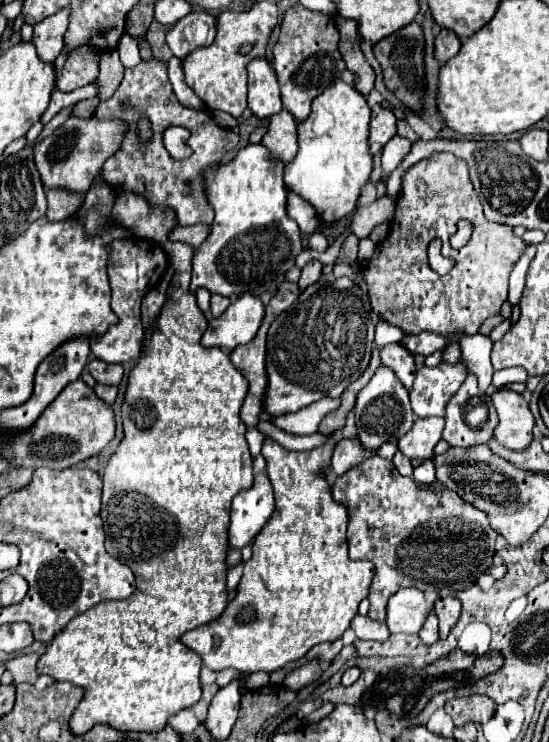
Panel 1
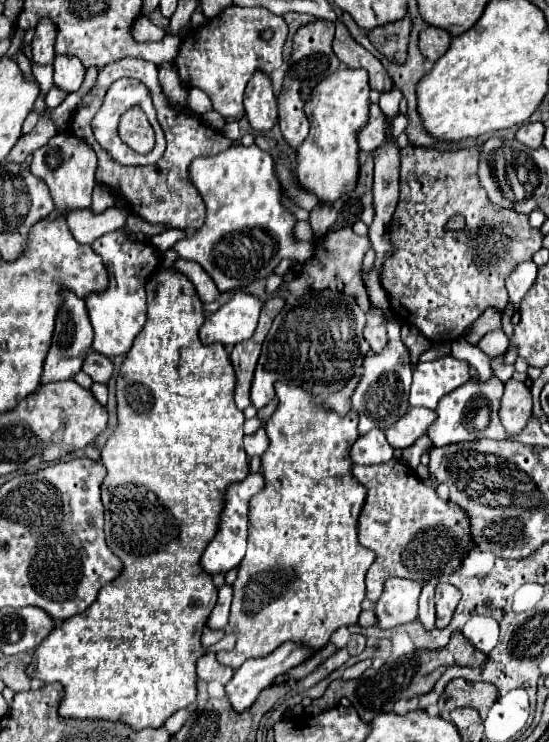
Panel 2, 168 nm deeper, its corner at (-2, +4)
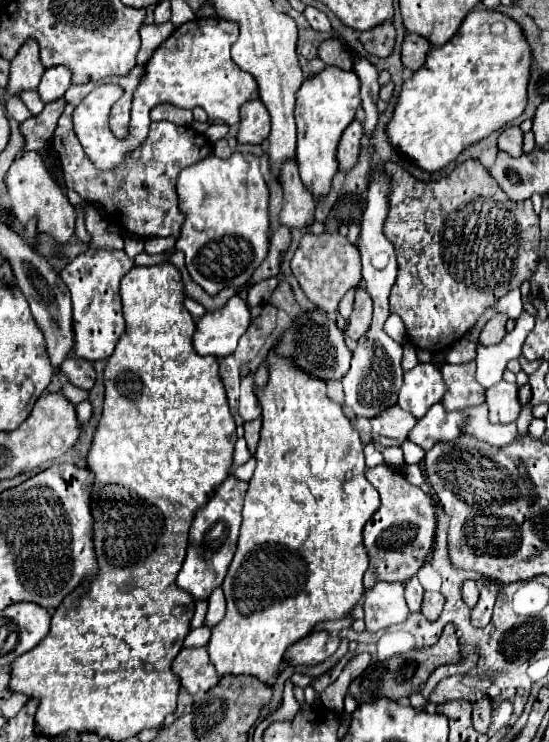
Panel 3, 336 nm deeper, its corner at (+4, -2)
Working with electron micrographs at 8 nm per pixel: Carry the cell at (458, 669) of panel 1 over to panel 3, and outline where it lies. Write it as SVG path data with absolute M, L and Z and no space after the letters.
M447 624L439 642L431 648L421 648L421 650L409 650L405 654L393 656L391 660L385 662L375 662L371 664L361 676L357 676L351 686L349 686L349 694L357 700L357 704L367 704L369 700L377 700L381 696L389 698L389 700L399 700L405 696L411 696L415 692L419 692L423 688L423 684L427 682L429 674L439 668L441 664L457 664L461 662L461 650L459 650L459 640L455 636L455 628L453 624Z

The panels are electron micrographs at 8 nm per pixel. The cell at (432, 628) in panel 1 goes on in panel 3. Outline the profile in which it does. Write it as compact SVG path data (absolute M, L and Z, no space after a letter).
M413 576L407 586L405 586L405 600L411 612L421 612L421 604L423 604L423 586L419 584L417 576Z

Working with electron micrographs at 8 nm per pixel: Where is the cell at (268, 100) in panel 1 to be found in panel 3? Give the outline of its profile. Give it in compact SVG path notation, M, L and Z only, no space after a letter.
M249 100L241 106L239 144L261 144L269 136L269 114L261 100Z

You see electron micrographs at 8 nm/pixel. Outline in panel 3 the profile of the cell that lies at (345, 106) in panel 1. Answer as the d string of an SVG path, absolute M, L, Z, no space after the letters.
M327 66L323 72L305 80L297 92L297 164L301 182L313 194L323 198L331 192L333 176L337 174L337 144L343 130L355 120L355 110L361 106L359 78L355 72L347 72L335 66Z

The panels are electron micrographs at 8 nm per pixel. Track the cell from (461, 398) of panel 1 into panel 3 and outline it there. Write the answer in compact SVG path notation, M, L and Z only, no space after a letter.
M439 402L439 404L433 404L433 408L429 408L429 412L417 422L417 426L409 434L409 440L415 442L417 446L421 446L423 450L429 450L437 442L457 440L457 436L461 436L461 434L477 436L479 440L483 440L495 448L501 448L505 444L511 444L511 440L517 438L517 428L515 428L515 424L491 424L487 420L487 404L465 408L461 412L445 412L445 406Z

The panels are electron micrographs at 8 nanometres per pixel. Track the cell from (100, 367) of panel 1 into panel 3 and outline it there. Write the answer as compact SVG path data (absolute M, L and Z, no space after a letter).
M71 356L71 358L67 358L67 360L63 362L61 374L63 374L71 384L75 384L75 386L79 386L79 388L83 388L83 390L91 390L93 384L95 384L95 378L97 378L93 364L87 362L87 360L81 360L81 358L77 358L77 356Z

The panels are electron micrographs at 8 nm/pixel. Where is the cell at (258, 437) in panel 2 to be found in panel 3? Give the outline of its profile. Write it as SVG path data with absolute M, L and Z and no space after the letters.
M239 438L239 440L237 440L233 458L235 458L235 466L239 466L239 464L245 464L245 462L251 458L251 454L249 454L249 448L247 448L247 442L245 442L245 438Z

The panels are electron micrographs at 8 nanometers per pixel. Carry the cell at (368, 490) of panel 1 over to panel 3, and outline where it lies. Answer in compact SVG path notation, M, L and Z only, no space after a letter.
M387 464L367 468L365 478L377 488L381 496L381 506L363 528L363 544L371 560L363 576L363 586L365 590L369 590L377 582L405 584L409 576L415 576L431 556L437 526L435 506L419 486L409 484L399 470L393 470Z

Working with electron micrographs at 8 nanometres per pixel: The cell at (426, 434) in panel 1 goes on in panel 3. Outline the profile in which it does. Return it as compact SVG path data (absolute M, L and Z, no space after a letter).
M391 406L371 420L373 442L383 448L401 446L415 424L417 424L417 418L413 414L401 410L399 406Z

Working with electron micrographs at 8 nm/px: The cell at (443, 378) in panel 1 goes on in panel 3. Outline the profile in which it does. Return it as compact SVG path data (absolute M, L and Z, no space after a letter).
M417 364L405 372L405 382L399 390L399 406L403 410L421 418L435 402L441 402L441 396L445 396L445 380L439 368L433 364Z

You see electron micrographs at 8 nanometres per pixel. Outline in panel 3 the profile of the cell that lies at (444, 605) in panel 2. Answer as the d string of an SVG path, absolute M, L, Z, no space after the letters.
M425 592L421 614L423 614L427 620L433 622L433 620L439 618L443 606L445 606L445 596L443 596L441 592Z

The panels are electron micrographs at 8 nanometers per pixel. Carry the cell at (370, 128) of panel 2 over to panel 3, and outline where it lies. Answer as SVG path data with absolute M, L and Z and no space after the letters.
M353 120L345 128L339 148L337 148L337 158L339 158L341 170L349 170L355 166L355 162L359 158L359 150L361 150L361 138L363 138L363 122Z

